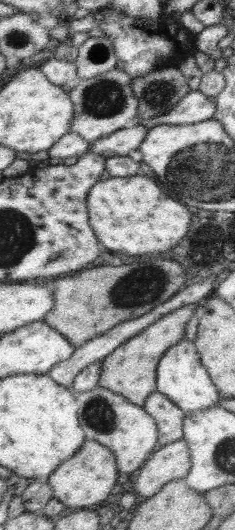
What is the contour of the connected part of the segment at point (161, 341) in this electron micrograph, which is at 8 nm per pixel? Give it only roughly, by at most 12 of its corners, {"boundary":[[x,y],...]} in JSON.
{"boundary":[[194,303],[166,315],[103,360],[100,386],[145,406],[160,361],[186,338]]}

